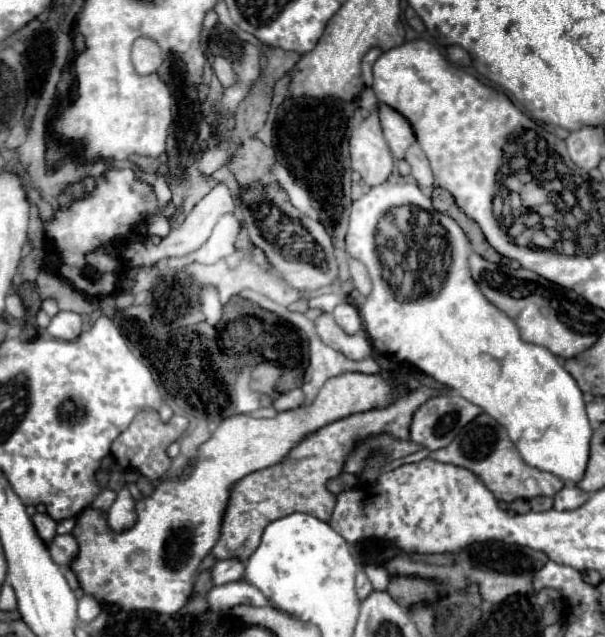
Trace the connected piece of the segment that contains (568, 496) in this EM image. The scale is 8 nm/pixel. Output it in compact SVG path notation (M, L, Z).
M569 484L569 486L565 486L563 490L559 490L555 494L555 506L553 508L555 510L575 510L575 508L583 506L587 502L587 498L589 498L587 492L583 492L577 486Z

